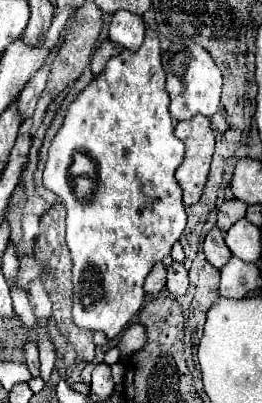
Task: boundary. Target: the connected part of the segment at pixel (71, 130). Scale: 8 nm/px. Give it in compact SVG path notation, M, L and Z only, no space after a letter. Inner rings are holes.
M148 28L140 50L124 50L110 58L106 70L100 72L68 106L64 122L48 150L48 162L42 176L44 188L54 192L66 206L66 244L74 262L74 324L88 330L100 330L108 338L120 334L142 308L144 278L156 262L170 254L172 244L178 242L186 226L182 190L174 180L174 172L184 156L184 144L174 136L164 82L166 72L162 68L160 40L156 32ZM76 152L84 152L96 162L98 176L90 198L78 198L74 192L68 168Z

